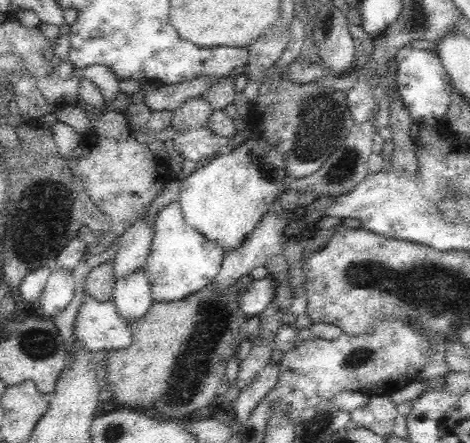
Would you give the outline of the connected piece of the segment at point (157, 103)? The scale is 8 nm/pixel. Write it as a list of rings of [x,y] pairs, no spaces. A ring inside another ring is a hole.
[[[192,79],[178,84],[158,84],[143,98],[143,102],[151,112],[159,110],[176,110],[180,108],[186,99],[201,97],[206,90],[210,90],[219,80]]]

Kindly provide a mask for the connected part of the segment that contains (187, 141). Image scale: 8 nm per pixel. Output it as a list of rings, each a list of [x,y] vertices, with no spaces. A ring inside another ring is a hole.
[[[206,126],[187,131],[175,130],[172,142],[185,160],[201,164],[218,156],[220,148],[226,146],[230,139],[214,134]]]

